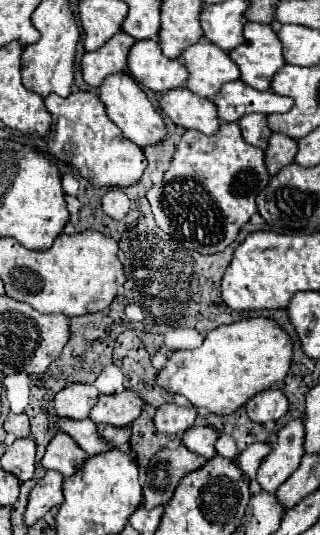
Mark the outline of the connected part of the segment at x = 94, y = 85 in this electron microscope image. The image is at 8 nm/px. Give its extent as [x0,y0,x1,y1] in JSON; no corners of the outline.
[82,31,136,93]

